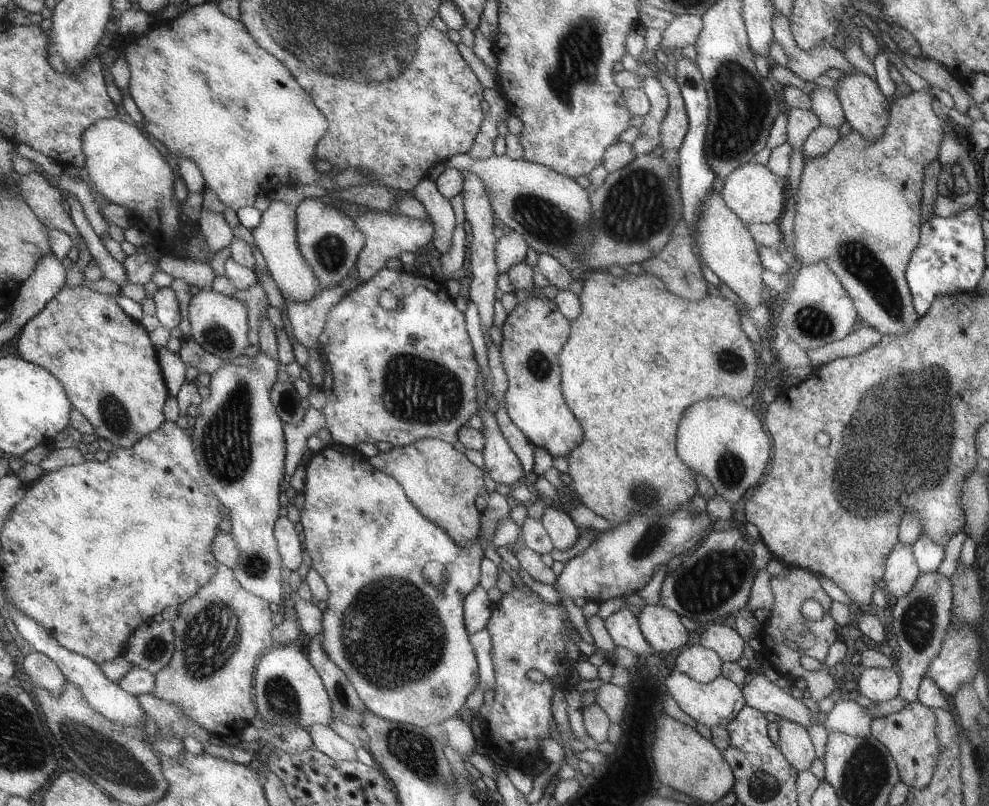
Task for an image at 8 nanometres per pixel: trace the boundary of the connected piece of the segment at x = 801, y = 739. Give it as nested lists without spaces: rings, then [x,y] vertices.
[[[783,719],[778,736],[778,747],[786,760],[797,769],[798,774],[808,771],[816,759],[816,753],[806,727]]]

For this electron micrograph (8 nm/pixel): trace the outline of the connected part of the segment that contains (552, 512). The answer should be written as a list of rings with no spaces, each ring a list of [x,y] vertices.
[[[550,503],[540,522],[552,540],[553,549],[565,552],[577,544],[580,531],[565,508],[557,508]]]

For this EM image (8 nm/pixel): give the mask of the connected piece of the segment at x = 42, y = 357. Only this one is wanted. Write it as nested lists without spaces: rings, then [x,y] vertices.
[[[83,284],[80,286],[66,285],[64,290],[59,292],[58,296],[52,302],[49,302],[48,306],[23,328],[18,349],[22,358],[44,368],[49,368],[50,372],[53,372],[66,385],[70,400],[73,400],[75,408],[81,410],[88,417],[88,420],[92,421],[100,437],[110,440],[116,448],[133,447],[140,439],[151,432],[157,431],[161,424],[164,423],[164,402],[168,402],[166,398],[168,398],[169,388],[166,388],[165,376],[162,376],[162,368],[160,368],[160,361],[156,356],[156,348],[148,338],[148,331],[144,329],[140,322],[128,316],[126,310],[120,306],[116,294],[102,294],[102,292],[98,292],[98,290],[94,290],[94,288],[86,286],[86,284],[84,286]]]

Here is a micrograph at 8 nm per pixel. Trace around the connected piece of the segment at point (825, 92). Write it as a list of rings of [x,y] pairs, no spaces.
[[[815,87],[809,94],[811,110],[824,125],[838,129],[845,115],[835,90],[827,87]]]

